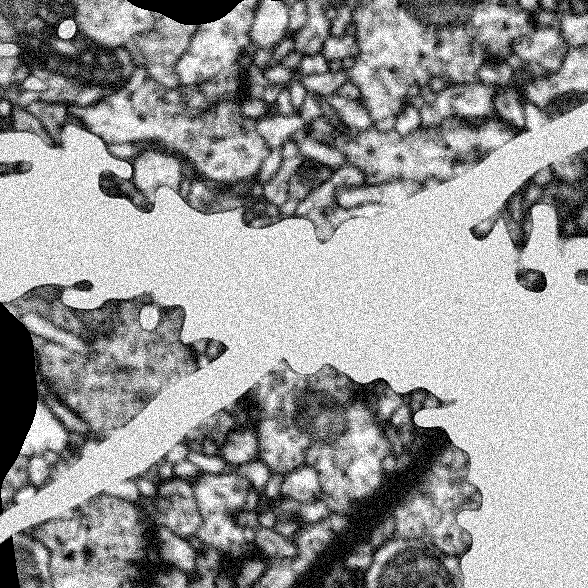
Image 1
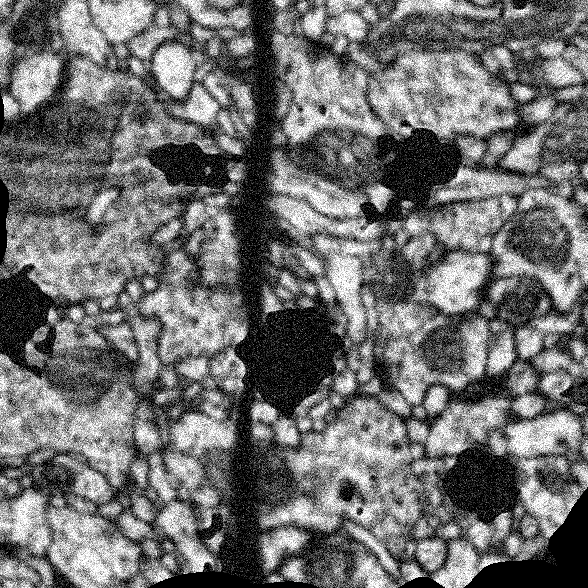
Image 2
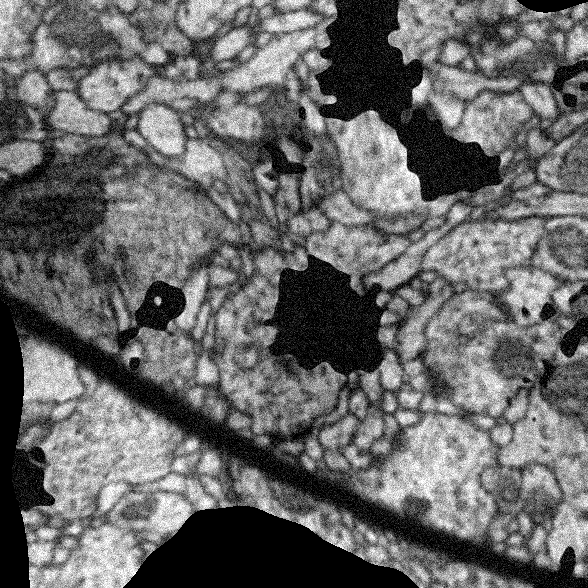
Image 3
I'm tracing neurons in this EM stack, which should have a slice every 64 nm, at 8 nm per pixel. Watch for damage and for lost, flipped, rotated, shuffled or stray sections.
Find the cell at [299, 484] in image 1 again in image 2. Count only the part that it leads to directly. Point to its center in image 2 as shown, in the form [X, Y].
[193, 369]

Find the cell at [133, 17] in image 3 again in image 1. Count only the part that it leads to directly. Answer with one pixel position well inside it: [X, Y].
[158, 50]

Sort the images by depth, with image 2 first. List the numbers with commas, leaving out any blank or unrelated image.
2, 3, 1

